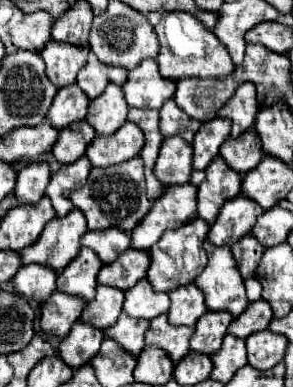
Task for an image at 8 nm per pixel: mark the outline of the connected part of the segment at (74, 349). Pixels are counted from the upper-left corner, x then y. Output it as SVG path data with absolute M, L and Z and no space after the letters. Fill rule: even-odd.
M76 320L68 336L58 346L60 358L70 368L80 368L82 364L88 364L96 352L100 350L100 344L104 340L104 332L100 328L92 328L92 324L84 324L82 320Z

